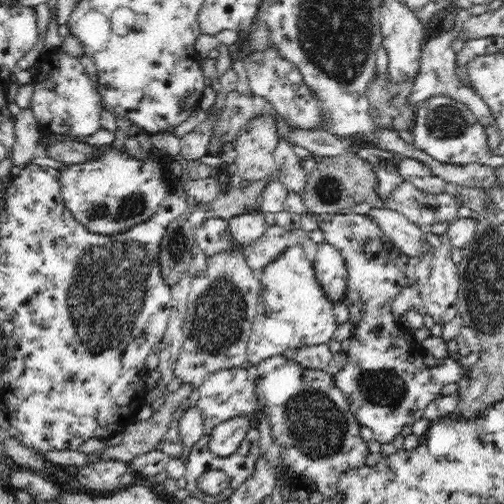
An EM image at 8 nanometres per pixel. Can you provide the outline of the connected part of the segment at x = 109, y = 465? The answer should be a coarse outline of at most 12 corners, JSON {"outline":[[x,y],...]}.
{"outline":[[117,460],[78,468],[78,482],[92,490],[120,486],[128,464]]}

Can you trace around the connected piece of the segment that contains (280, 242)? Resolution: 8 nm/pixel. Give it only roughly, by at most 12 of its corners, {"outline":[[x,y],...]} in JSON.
{"outline":[[270,225],[242,248],[246,265],[264,271],[286,250],[289,230]]}

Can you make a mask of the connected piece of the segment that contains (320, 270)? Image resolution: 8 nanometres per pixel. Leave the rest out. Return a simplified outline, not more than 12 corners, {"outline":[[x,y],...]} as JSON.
{"outline":[[317,246],[313,268],[326,296],[339,303],[348,270],[340,251]]}

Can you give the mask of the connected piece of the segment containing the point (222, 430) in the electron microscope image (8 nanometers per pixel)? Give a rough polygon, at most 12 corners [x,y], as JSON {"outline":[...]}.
{"outline":[[234,418],[209,434],[213,456],[237,450],[246,434],[247,420]]}

